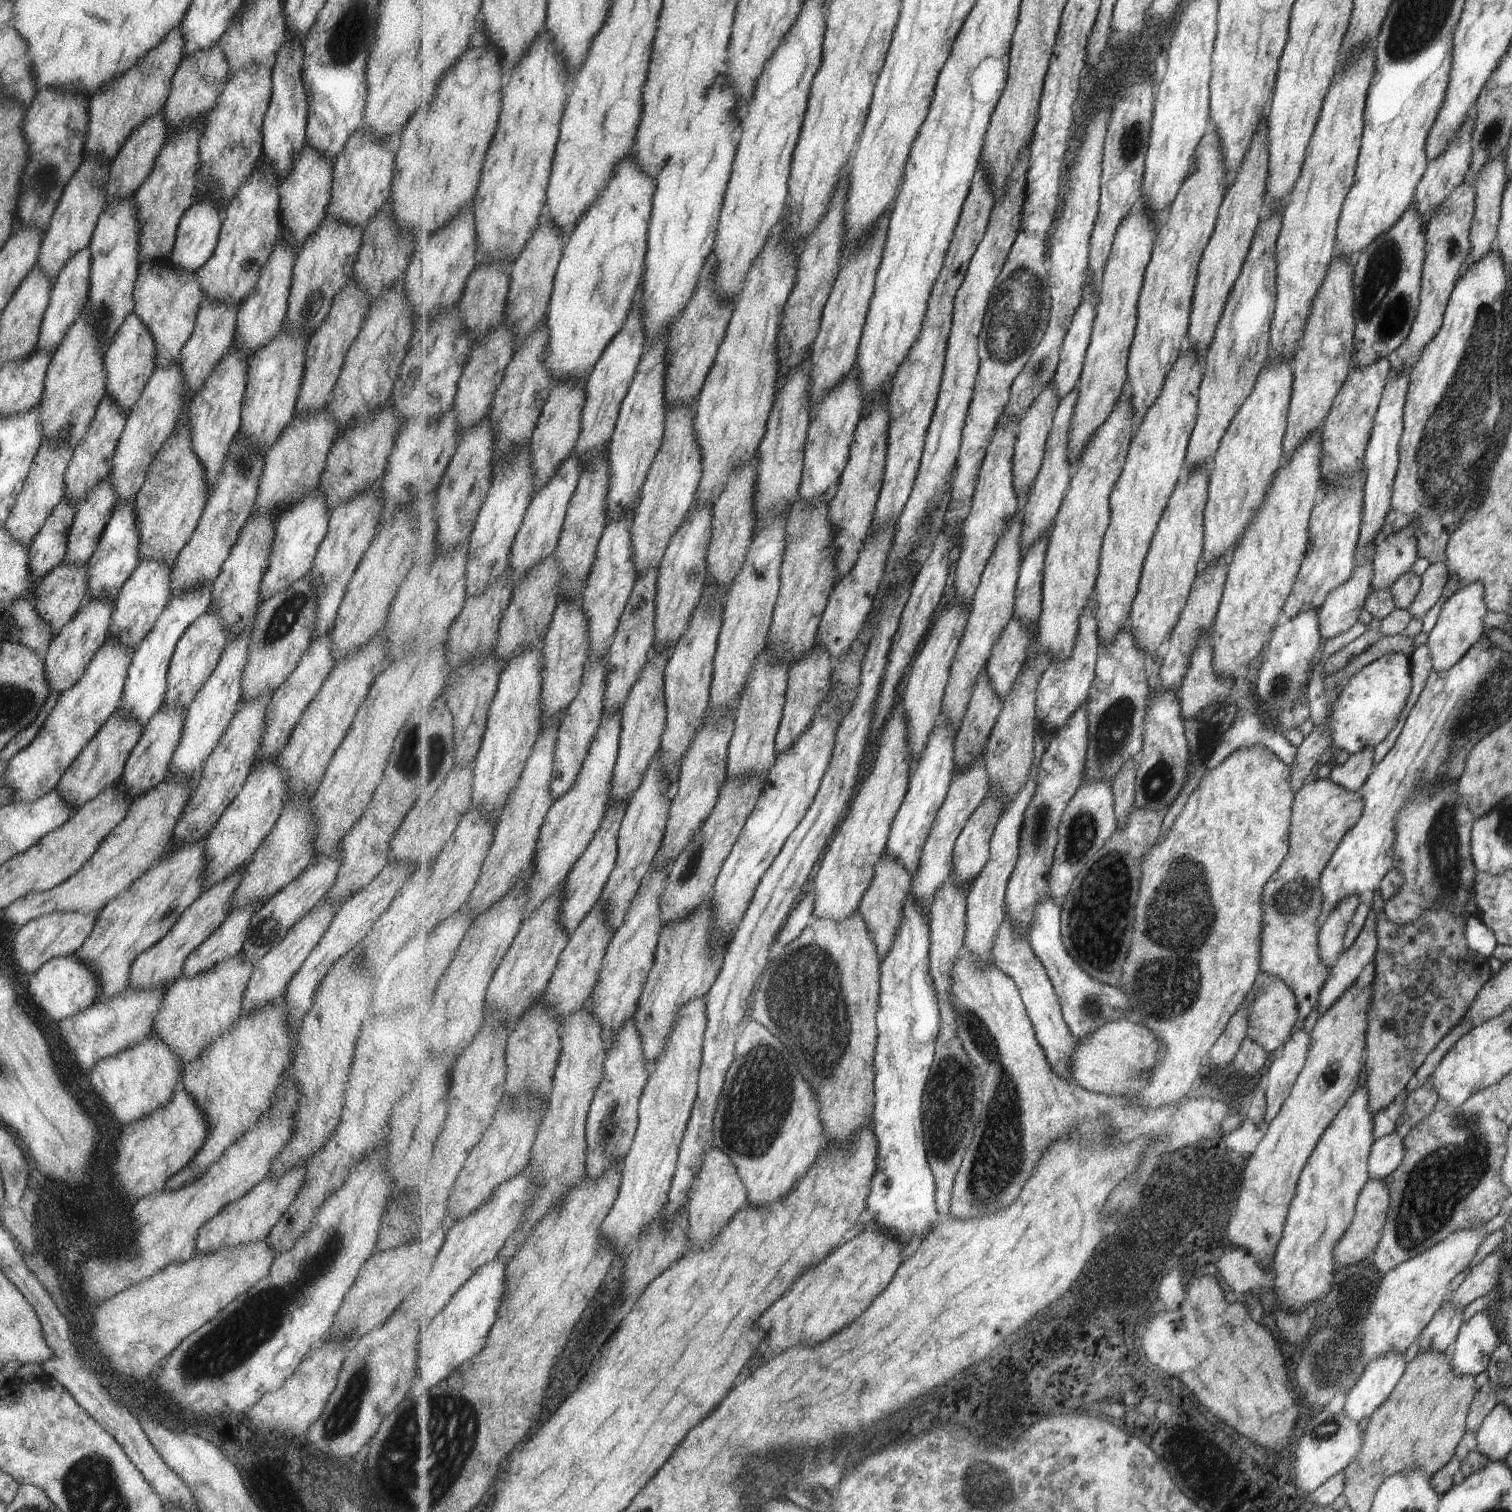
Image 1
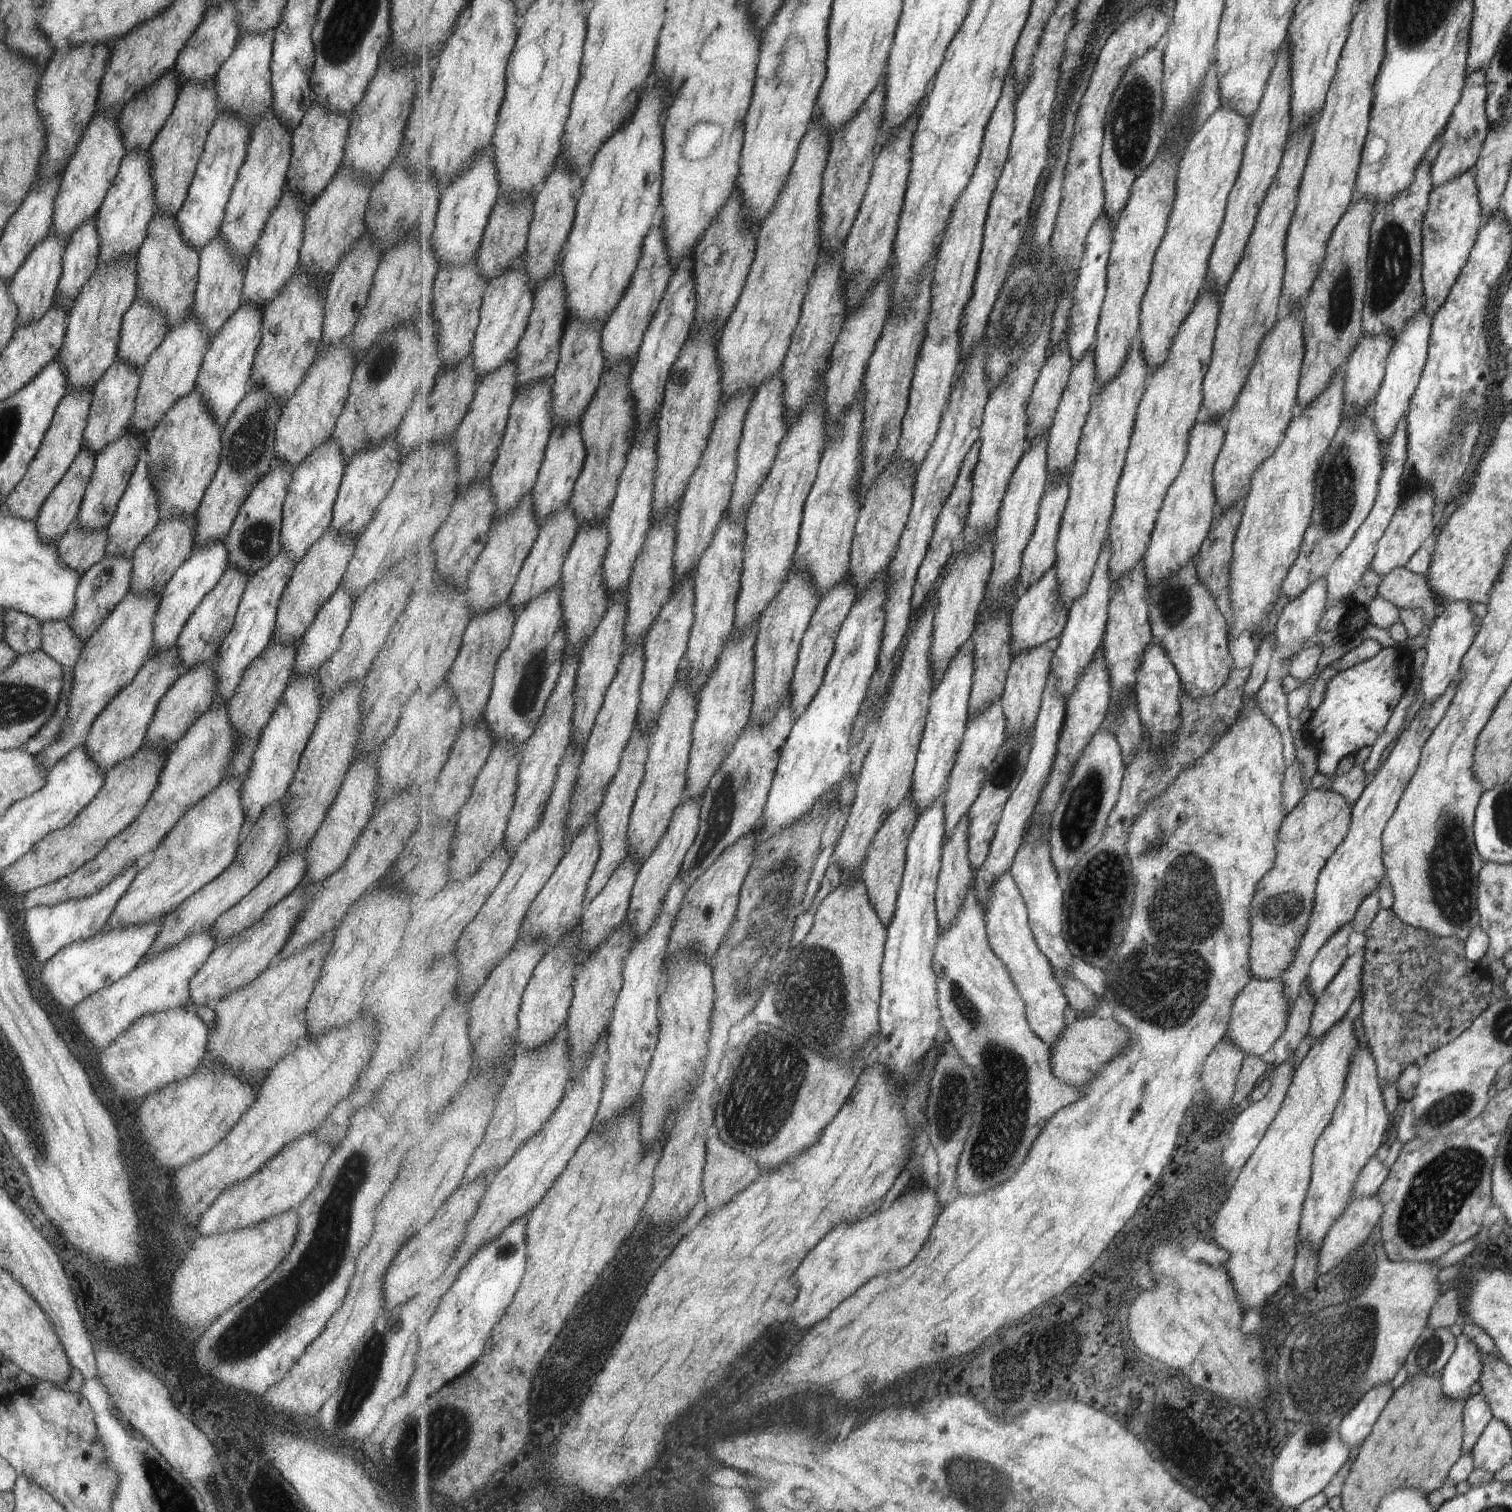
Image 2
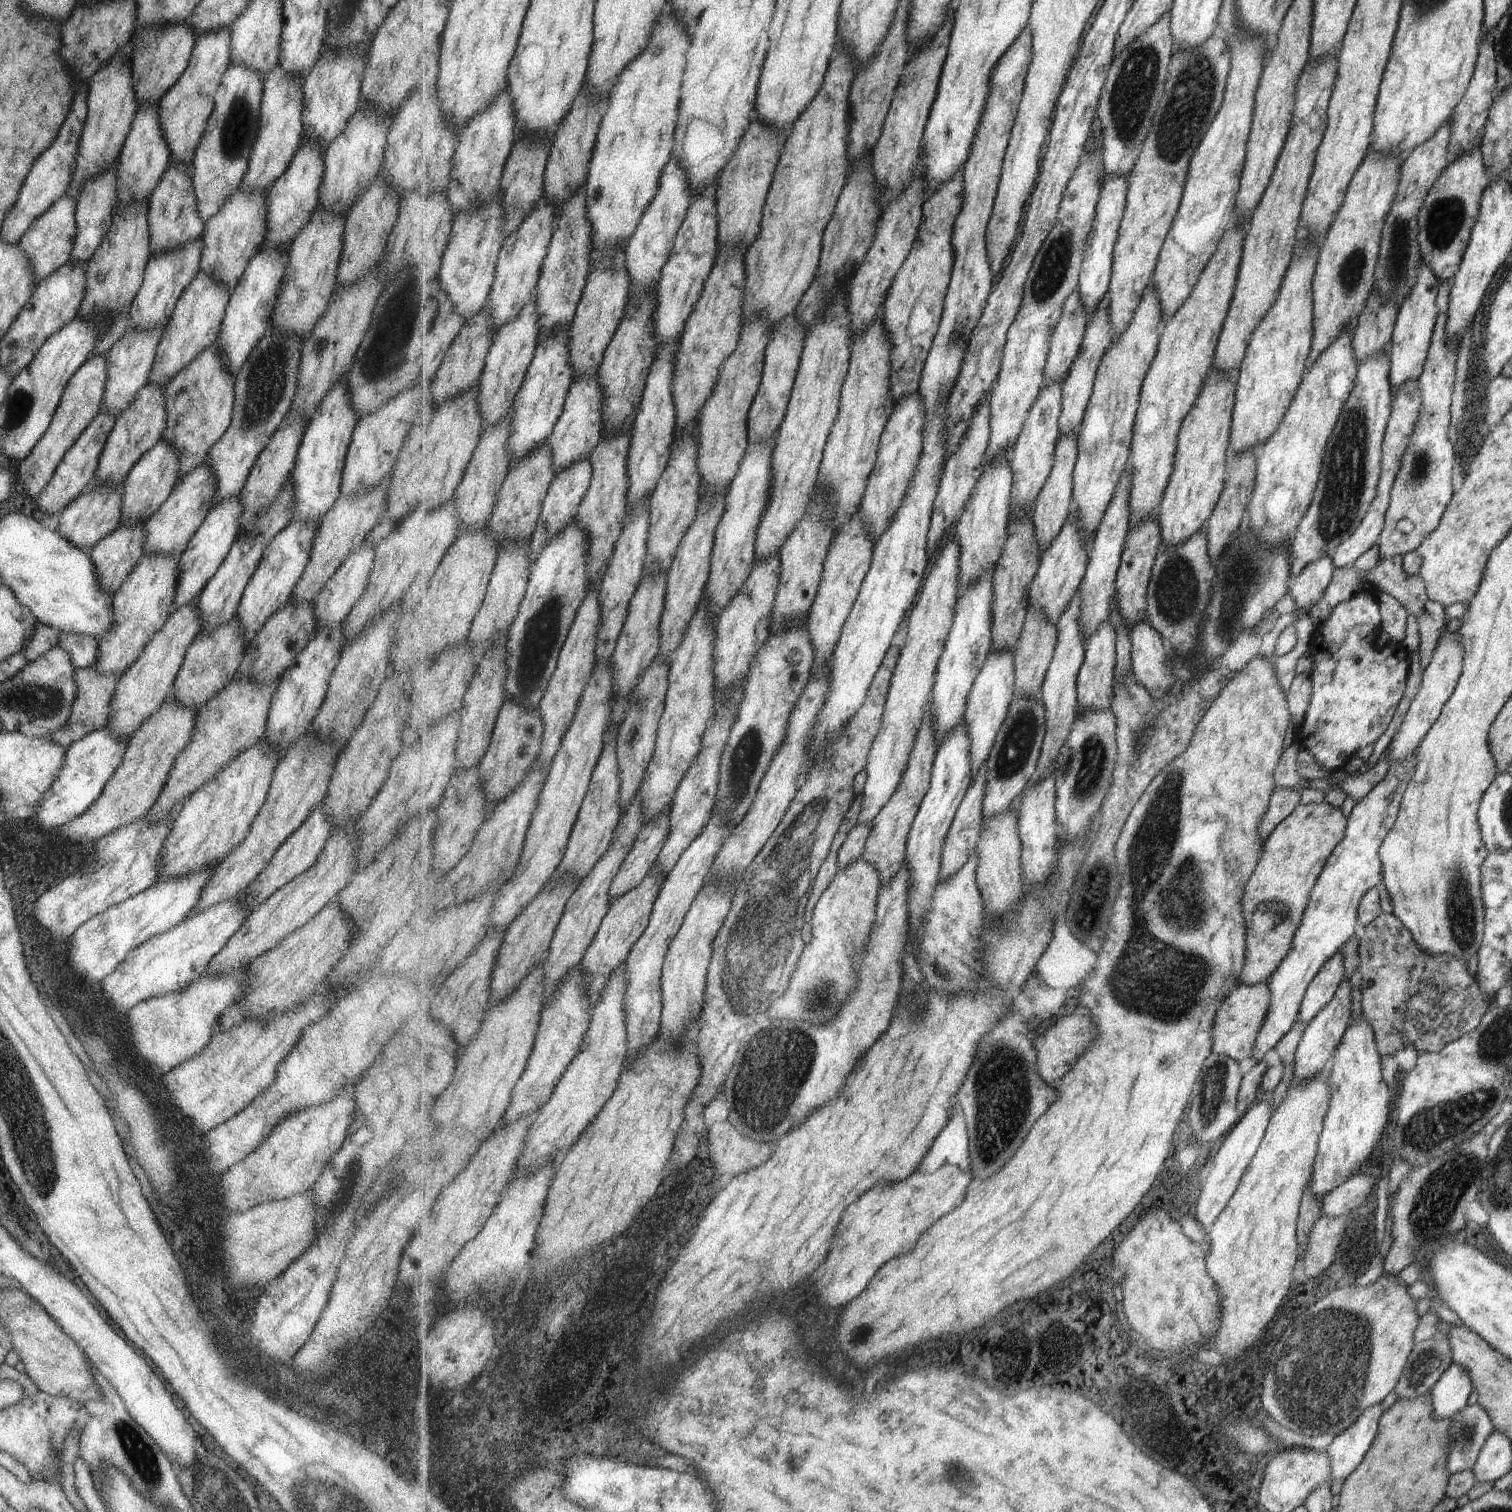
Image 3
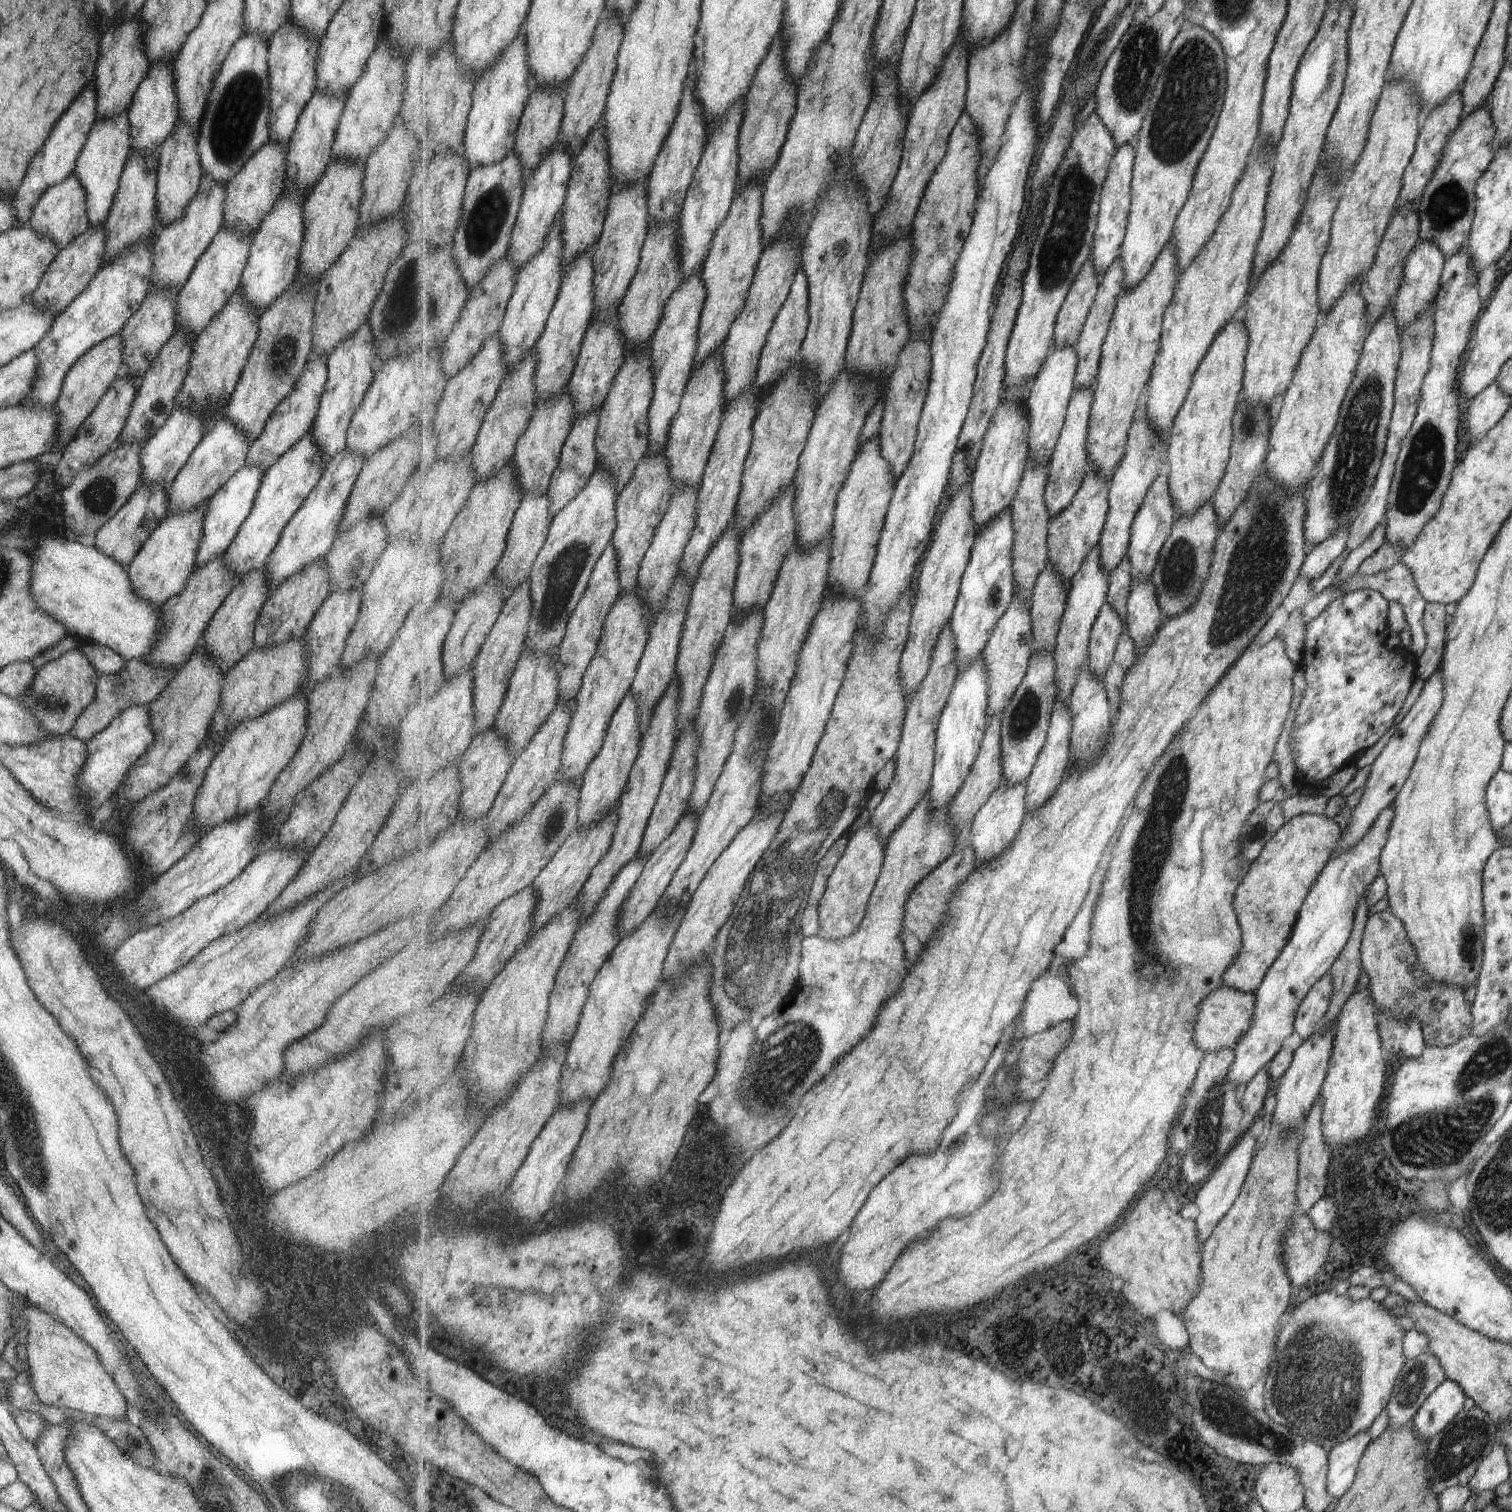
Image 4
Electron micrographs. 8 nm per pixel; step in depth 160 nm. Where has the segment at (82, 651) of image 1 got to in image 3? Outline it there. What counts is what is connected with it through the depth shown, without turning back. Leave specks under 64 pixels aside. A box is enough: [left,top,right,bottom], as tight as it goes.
[91,522,144,595]

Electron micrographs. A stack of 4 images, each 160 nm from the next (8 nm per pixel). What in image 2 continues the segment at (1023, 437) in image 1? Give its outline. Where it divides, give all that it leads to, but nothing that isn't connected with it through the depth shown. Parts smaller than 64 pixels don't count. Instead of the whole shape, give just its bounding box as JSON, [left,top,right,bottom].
[1028,341,1075,442]

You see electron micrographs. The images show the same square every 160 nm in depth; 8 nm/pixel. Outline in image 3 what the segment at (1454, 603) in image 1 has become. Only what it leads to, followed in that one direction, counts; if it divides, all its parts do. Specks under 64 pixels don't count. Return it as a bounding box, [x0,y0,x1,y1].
[1387,629,1462,764]

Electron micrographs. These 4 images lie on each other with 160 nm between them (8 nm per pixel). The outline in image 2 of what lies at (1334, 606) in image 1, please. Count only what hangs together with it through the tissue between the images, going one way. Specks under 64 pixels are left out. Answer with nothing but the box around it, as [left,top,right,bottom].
[1324,414,1406,608]

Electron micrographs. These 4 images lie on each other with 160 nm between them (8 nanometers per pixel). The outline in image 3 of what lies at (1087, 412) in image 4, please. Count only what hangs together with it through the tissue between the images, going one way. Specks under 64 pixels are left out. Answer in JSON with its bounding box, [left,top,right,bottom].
[1031,429,1078,553]

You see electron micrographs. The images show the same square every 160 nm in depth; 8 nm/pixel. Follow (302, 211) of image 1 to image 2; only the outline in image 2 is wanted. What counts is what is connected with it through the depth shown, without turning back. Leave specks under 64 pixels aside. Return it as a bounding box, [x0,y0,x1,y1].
[285,100,350,206]

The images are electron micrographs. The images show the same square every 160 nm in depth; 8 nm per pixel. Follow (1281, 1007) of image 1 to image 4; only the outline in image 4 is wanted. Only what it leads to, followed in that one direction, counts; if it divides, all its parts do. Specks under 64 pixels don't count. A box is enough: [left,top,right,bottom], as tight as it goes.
[1193,986,1256,1052]

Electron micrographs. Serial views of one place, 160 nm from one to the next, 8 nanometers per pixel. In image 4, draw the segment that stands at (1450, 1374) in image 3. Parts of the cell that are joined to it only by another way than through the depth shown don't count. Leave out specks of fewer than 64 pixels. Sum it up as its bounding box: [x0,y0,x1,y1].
[1411,1380,1465,1443]

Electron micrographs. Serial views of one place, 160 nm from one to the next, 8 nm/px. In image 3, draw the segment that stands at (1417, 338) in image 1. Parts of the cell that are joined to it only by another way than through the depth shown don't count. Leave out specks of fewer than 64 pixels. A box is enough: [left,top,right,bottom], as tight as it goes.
[1416,147,1489,286]

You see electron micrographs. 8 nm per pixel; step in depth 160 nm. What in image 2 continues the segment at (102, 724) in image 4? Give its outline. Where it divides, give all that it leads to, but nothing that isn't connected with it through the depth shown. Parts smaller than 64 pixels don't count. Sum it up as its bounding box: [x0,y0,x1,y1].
[17,667,72,755]

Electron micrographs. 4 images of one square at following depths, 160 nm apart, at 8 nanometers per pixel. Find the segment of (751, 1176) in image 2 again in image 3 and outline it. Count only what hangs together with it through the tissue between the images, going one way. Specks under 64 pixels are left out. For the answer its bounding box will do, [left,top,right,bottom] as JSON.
[708,1122,773,1184]

